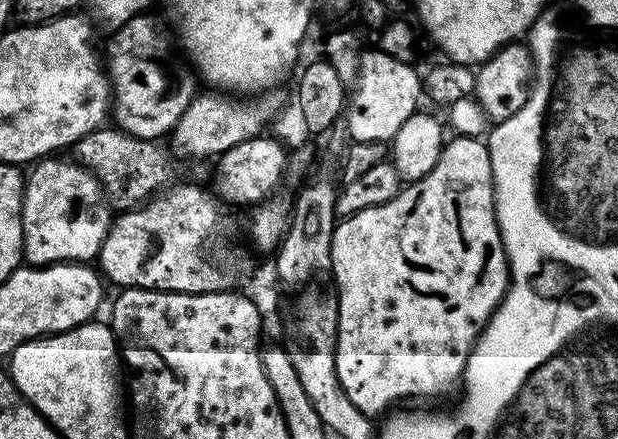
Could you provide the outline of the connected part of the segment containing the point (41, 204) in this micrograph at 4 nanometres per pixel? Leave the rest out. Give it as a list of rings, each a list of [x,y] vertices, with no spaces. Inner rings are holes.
[[[50,154],[36,161],[23,180],[21,250],[24,263],[29,266],[92,261],[109,232],[110,205],[102,193],[101,183],[76,159],[60,160],[59,157]]]

